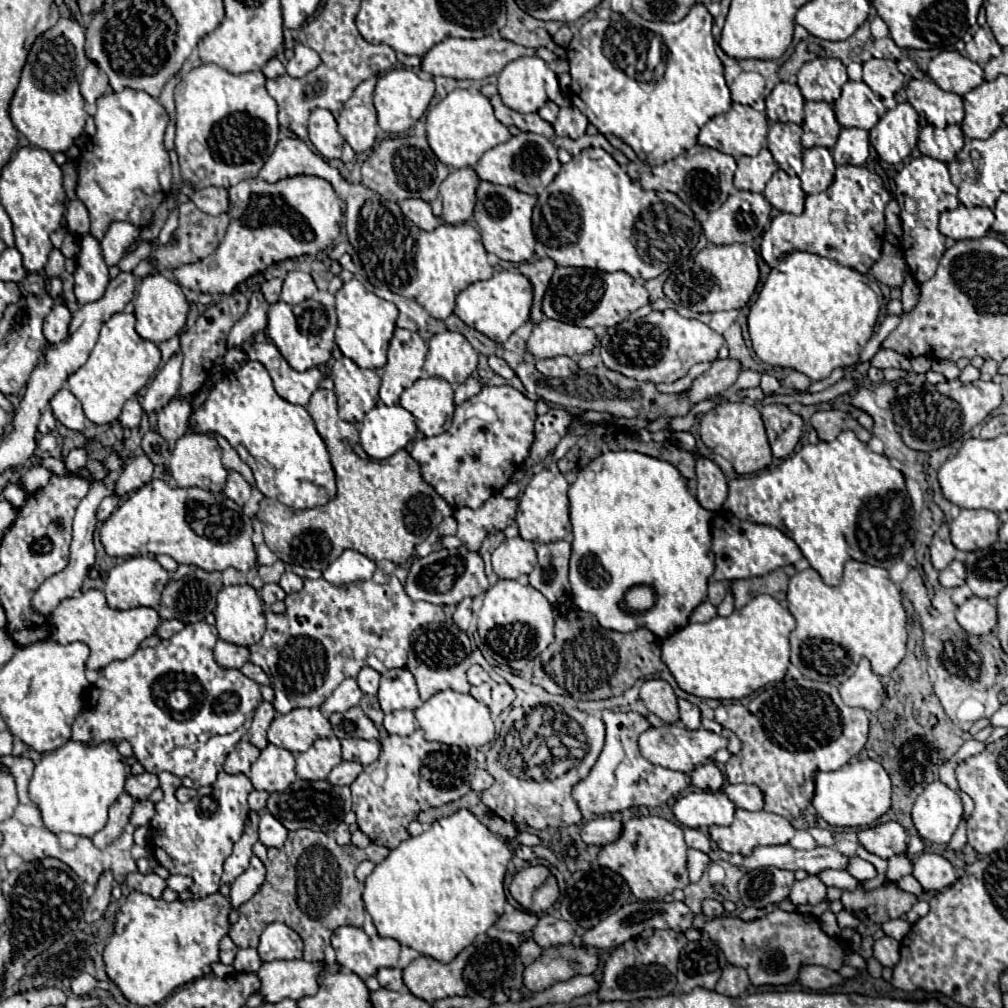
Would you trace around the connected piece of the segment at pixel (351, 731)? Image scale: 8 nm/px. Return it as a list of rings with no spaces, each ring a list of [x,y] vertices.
[[[355,706],[347,712],[333,712],[329,714],[329,722],[333,728],[333,734],[341,738],[363,738],[363,740],[375,740],[379,736],[375,724],[365,716],[365,712]]]

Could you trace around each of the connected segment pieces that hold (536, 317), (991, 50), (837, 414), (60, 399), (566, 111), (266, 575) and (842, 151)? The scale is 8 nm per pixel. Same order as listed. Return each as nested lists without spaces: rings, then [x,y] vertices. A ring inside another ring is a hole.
[[[551,258],[537,260],[537,262],[525,262],[525,264],[519,266],[519,272],[523,276],[527,276],[533,284],[533,306],[531,306],[531,318],[529,318],[531,324],[537,324],[537,322],[543,320],[541,300],[543,300],[543,294],[549,286],[553,270],[555,270],[555,262]]]
[[[988,24],[979,26],[979,30],[973,37],[977,52],[976,60],[980,66],[984,66],[991,58],[997,57],[1002,52],[1002,47],[997,43],[994,35],[992,34]]]
[[[819,410],[811,416],[811,426],[815,428],[819,440],[827,442],[837,438],[837,434],[843,430],[853,430],[861,442],[867,442],[871,438],[871,434],[855,418],[851,418],[851,414],[843,410]]]
[[[61,388],[53,398],[51,398],[51,408],[55,418],[69,430],[83,432],[85,430],[85,414],[81,408],[81,402],[67,390]]]
[[[567,106],[567,108],[561,108],[559,110],[559,116],[557,120],[551,124],[555,134],[557,136],[565,136],[565,138],[571,138],[571,140],[577,140],[585,134],[585,128],[587,128],[587,118],[573,106]]]
[[[277,560],[275,564],[271,564],[271,566],[259,566],[257,568],[257,574],[259,574],[259,578],[267,584],[267,582],[279,582],[279,578],[281,578],[281,574],[285,572],[285,564],[281,562],[281,560]]]
[[[843,128],[833,148],[835,164],[861,166],[867,160],[867,156],[869,156],[869,132],[859,128]]]

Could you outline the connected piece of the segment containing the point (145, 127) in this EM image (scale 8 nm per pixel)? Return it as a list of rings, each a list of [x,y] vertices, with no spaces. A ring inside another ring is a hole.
[[[123,90],[111,92],[97,100],[95,126],[97,134],[88,139],[78,161],[77,198],[91,216],[91,234],[99,242],[113,222],[129,222],[145,228],[159,204],[171,194],[171,162],[163,146],[167,126],[165,108],[147,92]]]

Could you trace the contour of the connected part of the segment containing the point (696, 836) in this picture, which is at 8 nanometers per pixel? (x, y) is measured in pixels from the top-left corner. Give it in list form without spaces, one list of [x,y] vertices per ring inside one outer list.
[[[685,827],[683,830],[685,842],[688,847],[700,850],[706,854],[709,853],[711,847],[710,838],[707,835],[698,831],[698,829]]]

